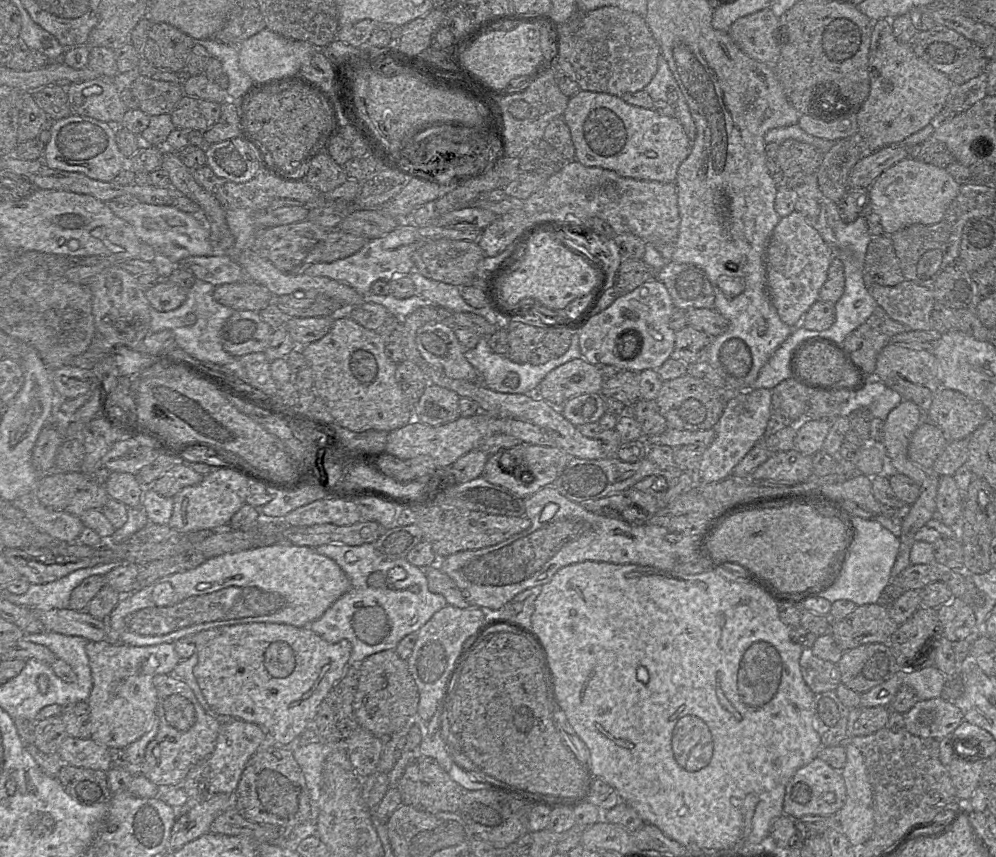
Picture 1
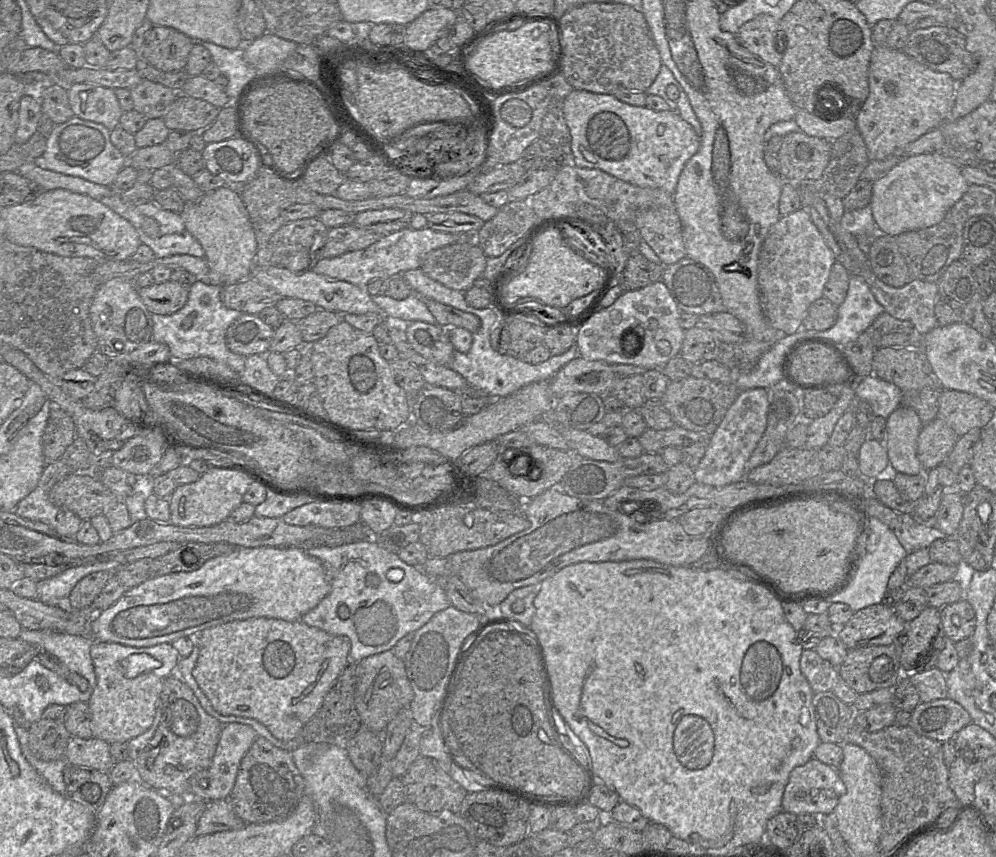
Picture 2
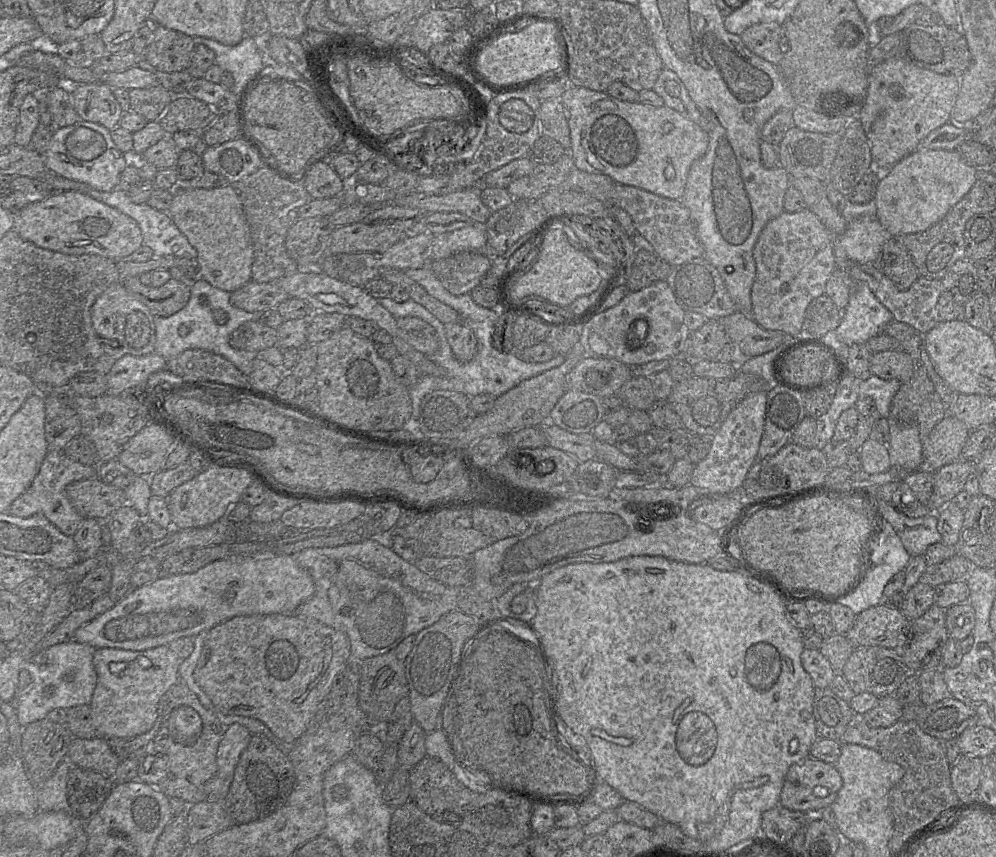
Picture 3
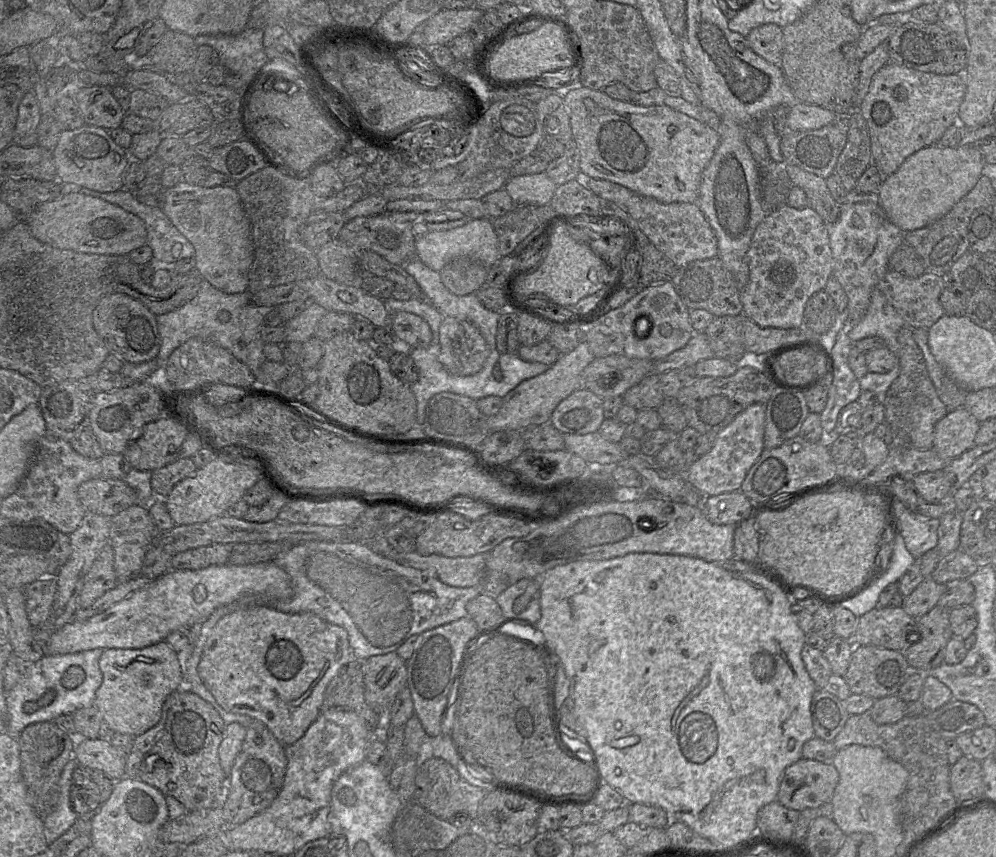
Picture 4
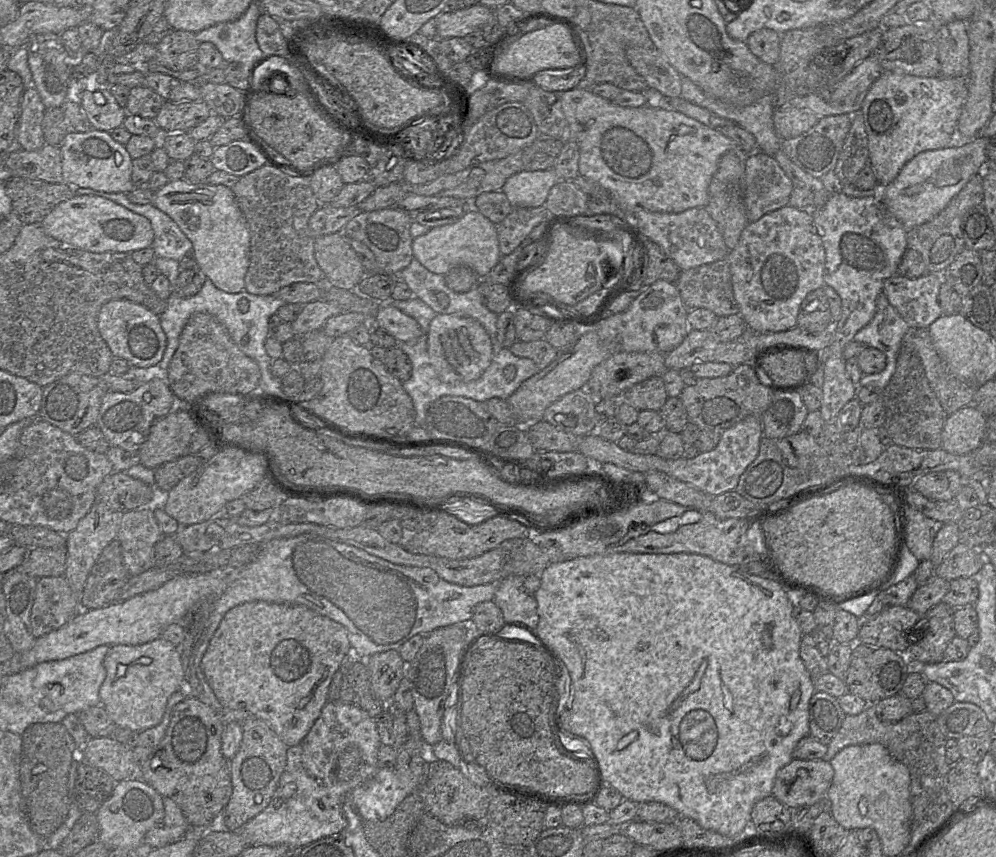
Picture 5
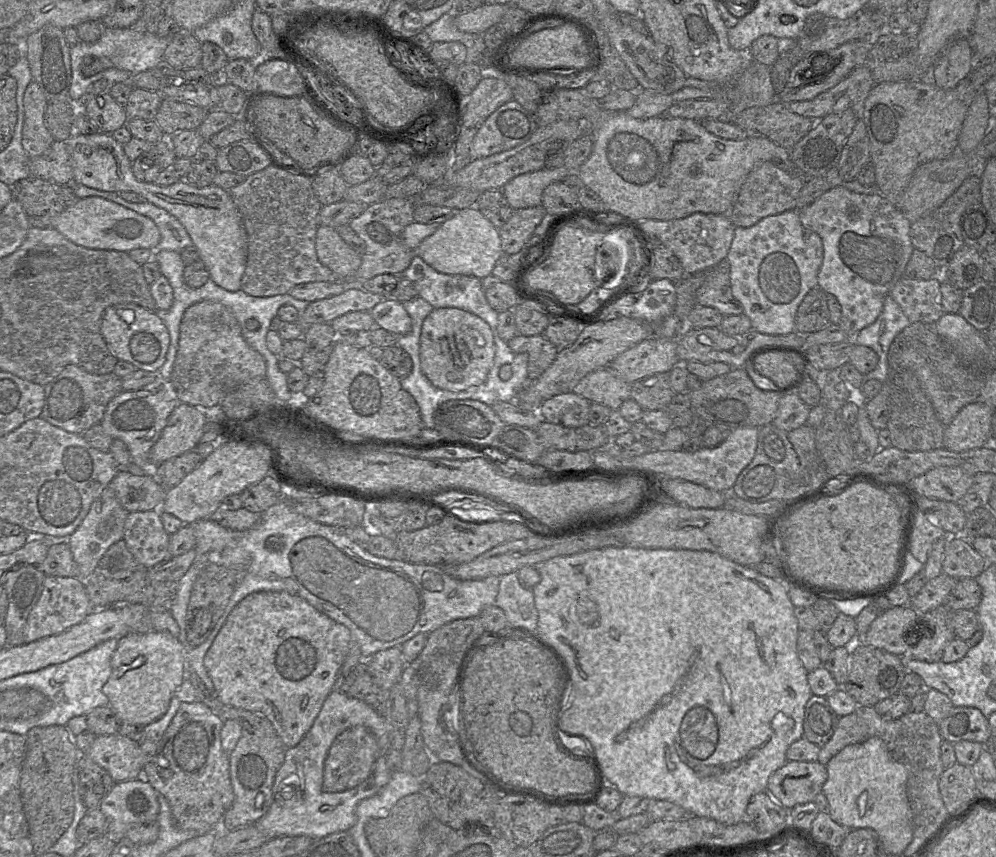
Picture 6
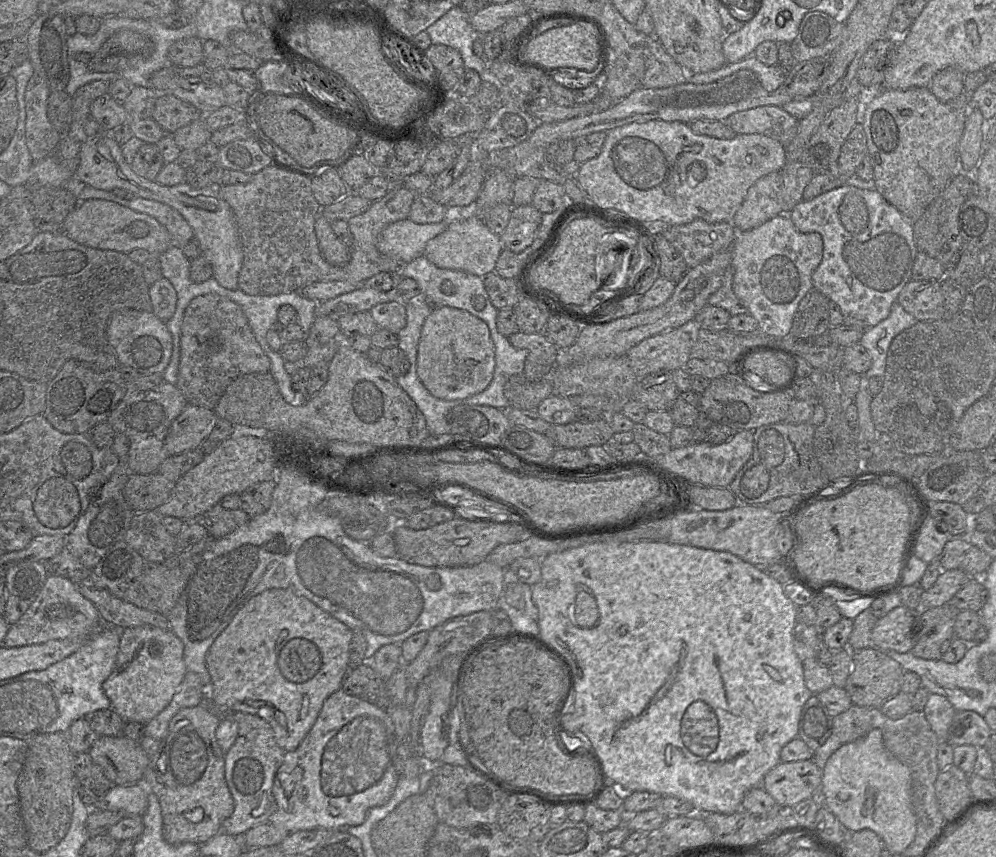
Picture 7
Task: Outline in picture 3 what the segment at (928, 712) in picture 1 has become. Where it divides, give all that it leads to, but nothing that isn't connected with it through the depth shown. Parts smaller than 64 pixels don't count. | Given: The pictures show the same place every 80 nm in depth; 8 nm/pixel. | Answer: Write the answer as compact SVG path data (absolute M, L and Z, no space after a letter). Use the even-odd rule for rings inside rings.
M952 696L921 706L916 722L927 734L945 741L956 740L967 728L977 725L976 712Z

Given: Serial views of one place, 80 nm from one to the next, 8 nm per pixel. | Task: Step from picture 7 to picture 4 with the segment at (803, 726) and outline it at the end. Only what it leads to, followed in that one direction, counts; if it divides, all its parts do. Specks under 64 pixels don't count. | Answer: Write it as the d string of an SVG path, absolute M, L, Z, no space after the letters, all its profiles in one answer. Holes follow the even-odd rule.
M817 689L813 694L811 717L814 736L825 741L833 741L844 727L849 715L844 701L830 692Z

